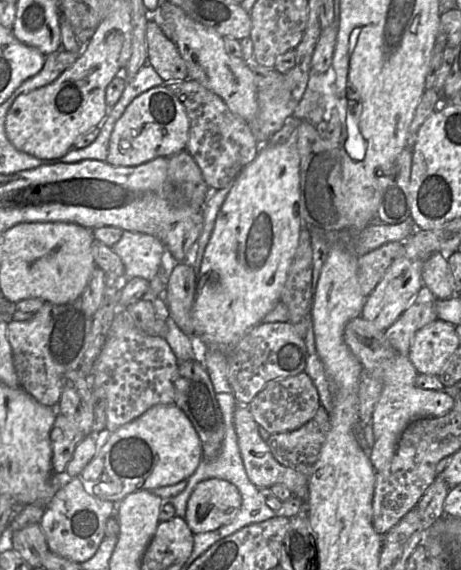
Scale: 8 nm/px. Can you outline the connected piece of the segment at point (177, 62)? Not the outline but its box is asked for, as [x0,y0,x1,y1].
[147,21,189,81]

